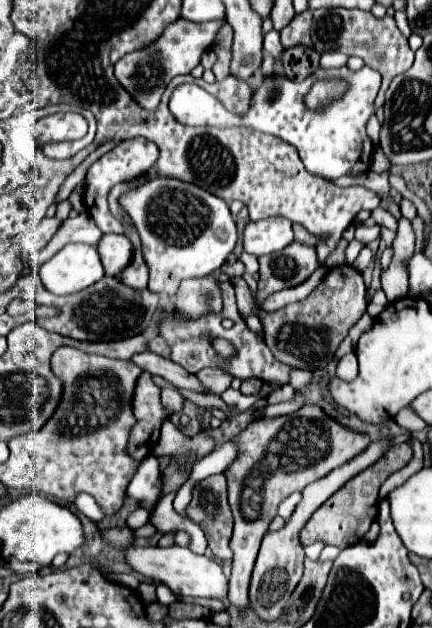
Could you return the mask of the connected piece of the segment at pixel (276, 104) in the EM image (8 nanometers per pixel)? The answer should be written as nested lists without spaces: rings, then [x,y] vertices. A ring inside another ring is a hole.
[[[347,66],[321,70],[317,68],[313,76],[303,82],[293,82],[283,76],[263,78],[263,84],[255,90],[251,108],[245,116],[237,118],[237,126],[253,128],[265,134],[273,134],[299,150],[299,158],[311,174],[337,180],[341,176],[357,176],[369,168],[369,158],[373,154],[373,142],[365,132],[365,124],[371,114],[375,114],[373,100],[381,86],[381,74],[363,66],[357,72],[351,72]],[[341,78],[347,82],[347,90],[341,98],[333,100],[329,106],[311,110],[305,106],[305,96],[317,80]],[[359,160],[359,168],[353,168]]]

